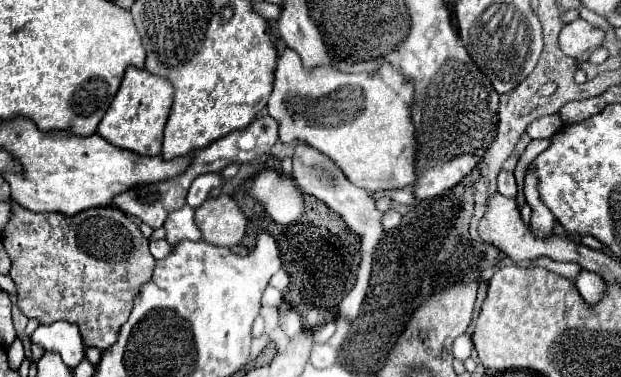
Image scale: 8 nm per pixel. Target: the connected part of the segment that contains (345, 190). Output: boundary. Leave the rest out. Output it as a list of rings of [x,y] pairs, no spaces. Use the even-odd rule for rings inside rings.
[[[295,143],[295,149],[293,149],[293,173],[291,177],[295,179],[295,183],[309,195],[313,195],[315,199],[323,201],[329,209],[333,209],[337,215],[343,217],[347,229],[357,235],[359,243],[361,243],[361,263],[357,271],[357,277],[359,277],[359,283],[357,283],[357,291],[365,291],[365,297],[369,289],[369,281],[371,278],[372,262],[374,260],[375,249],[381,241],[381,237],[385,235],[385,229],[381,225],[381,219],[383,219],[383,213],[377,211],[377,205],[375,205],[375,197],[371,193],[367,193],[365,189],[361,187],[355,187],[349,179],[345,179],[343,171],[327,157],[323,155],[321,151],[313,149],[311,145],[307,143]]]

